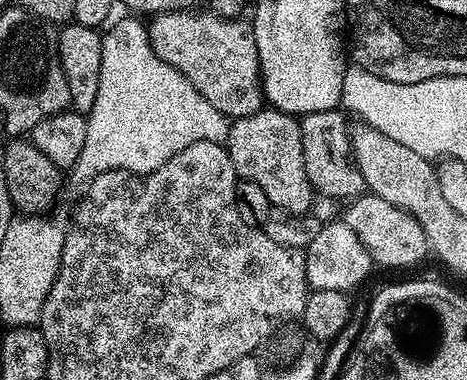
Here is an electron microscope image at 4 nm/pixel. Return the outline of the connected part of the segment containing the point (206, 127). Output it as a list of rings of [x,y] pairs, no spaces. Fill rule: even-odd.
[[[138,17],[116,20],[102,33],[102,65],[95,105],[86,115],[88,122],[86,145],[77,161],[81,168],[73,168],[76,179],[88,182],[99,173],[126,171],[145,175],[165,165],[175,154],[197,141],[224,143],[229,137],[230,121],[215,106],[207,102],[185,75],[154,54],[148,27]]]

